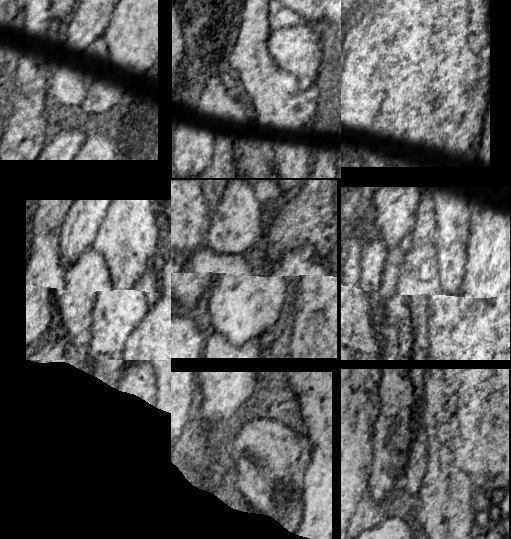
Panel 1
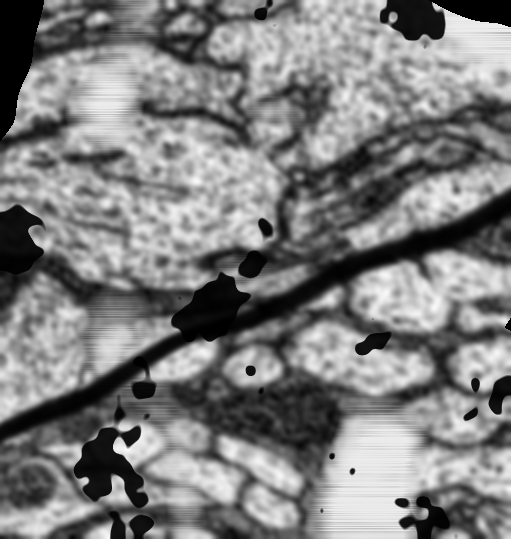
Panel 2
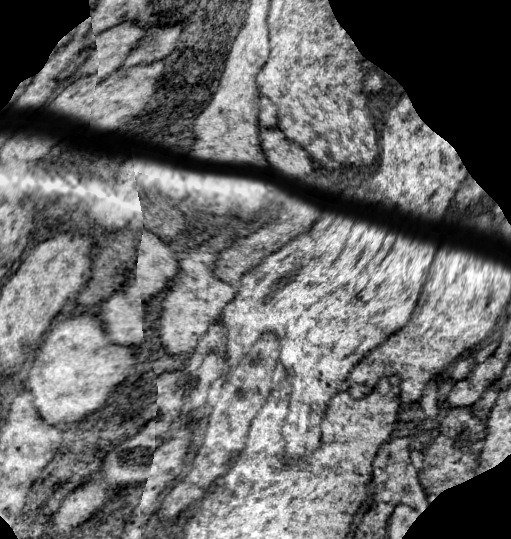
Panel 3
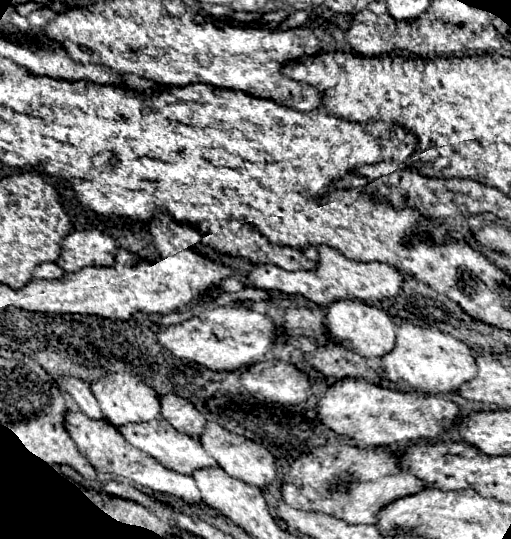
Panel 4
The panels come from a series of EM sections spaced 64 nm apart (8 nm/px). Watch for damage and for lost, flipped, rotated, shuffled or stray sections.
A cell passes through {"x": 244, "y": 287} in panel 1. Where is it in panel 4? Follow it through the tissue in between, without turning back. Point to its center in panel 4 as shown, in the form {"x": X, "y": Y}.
{"x": 437, "y": 364}

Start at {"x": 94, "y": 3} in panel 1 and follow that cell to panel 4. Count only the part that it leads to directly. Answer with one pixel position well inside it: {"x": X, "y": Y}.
{"x": 97, "y": 441}

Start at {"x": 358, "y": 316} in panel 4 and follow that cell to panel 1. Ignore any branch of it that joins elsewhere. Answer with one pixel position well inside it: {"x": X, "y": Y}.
{"x": 234, "y": 228}

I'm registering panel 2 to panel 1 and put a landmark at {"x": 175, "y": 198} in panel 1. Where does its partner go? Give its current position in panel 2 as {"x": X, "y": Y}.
{"x": 298, "y": 358}

